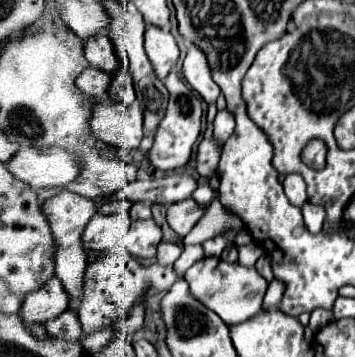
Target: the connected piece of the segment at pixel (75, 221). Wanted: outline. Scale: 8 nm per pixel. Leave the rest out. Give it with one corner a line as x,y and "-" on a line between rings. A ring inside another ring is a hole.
62,190
58,196
48,198
44,202
44,214
52,226
54,232
54,240
58,244
58,252
56,252
56,276
62,280
66,292
70,294
70,308
78,310
78,300
80,300
80,292
78,292
78,284
82,284
82,272
86,268
86,252
82,246
82,232
88,224
88,220
94,216
94,202
86,200
78,194
72,194
68,190

